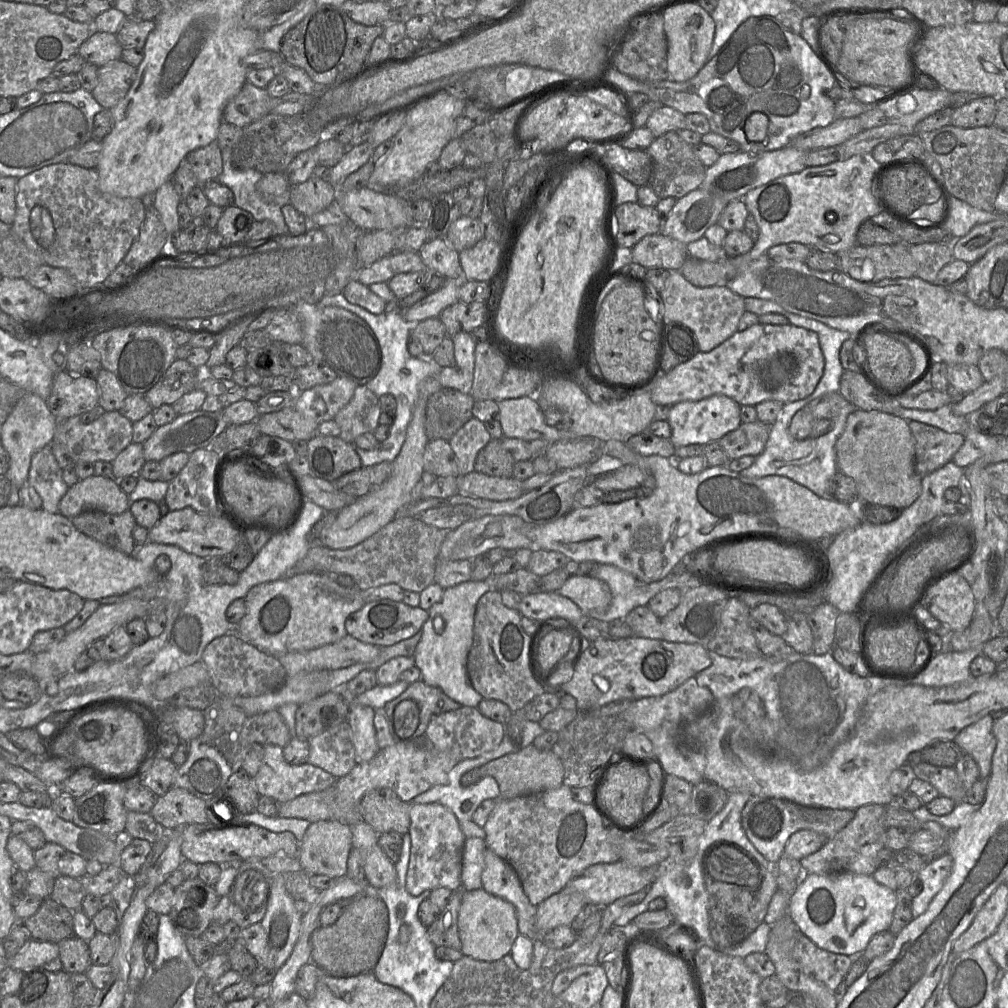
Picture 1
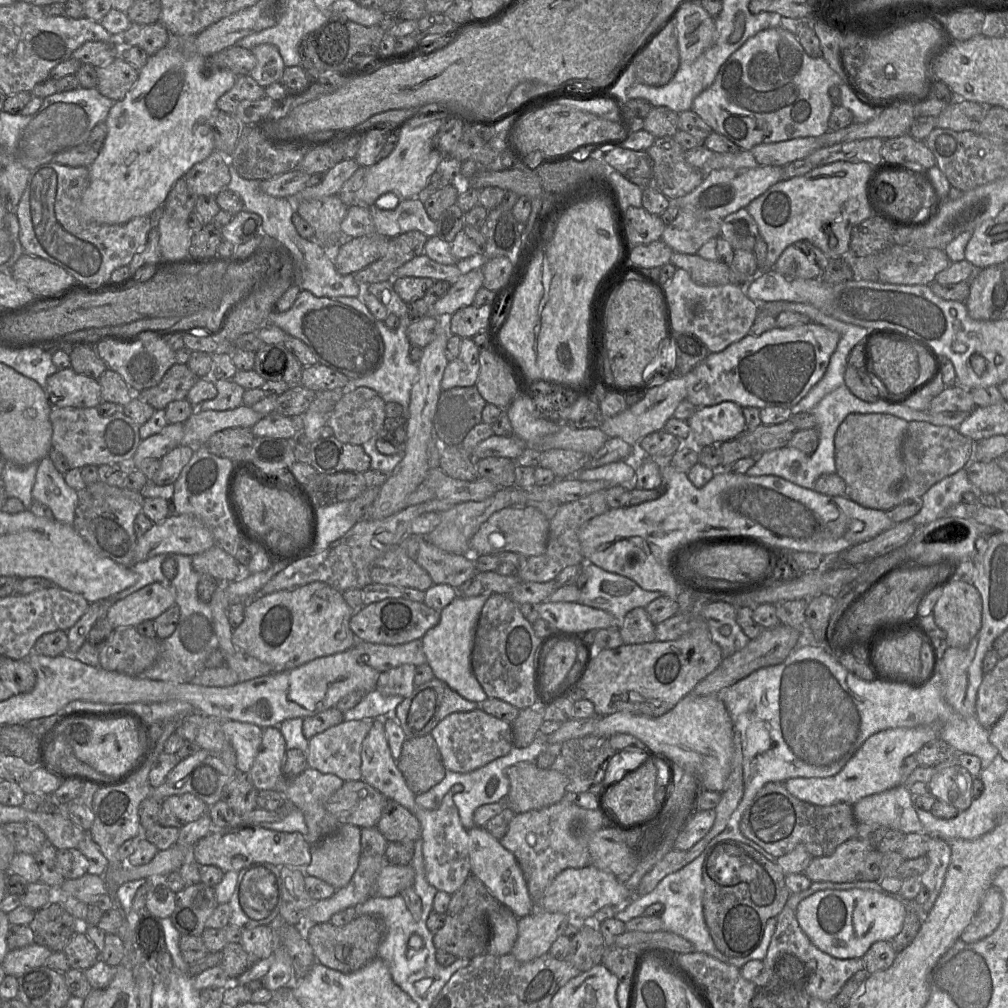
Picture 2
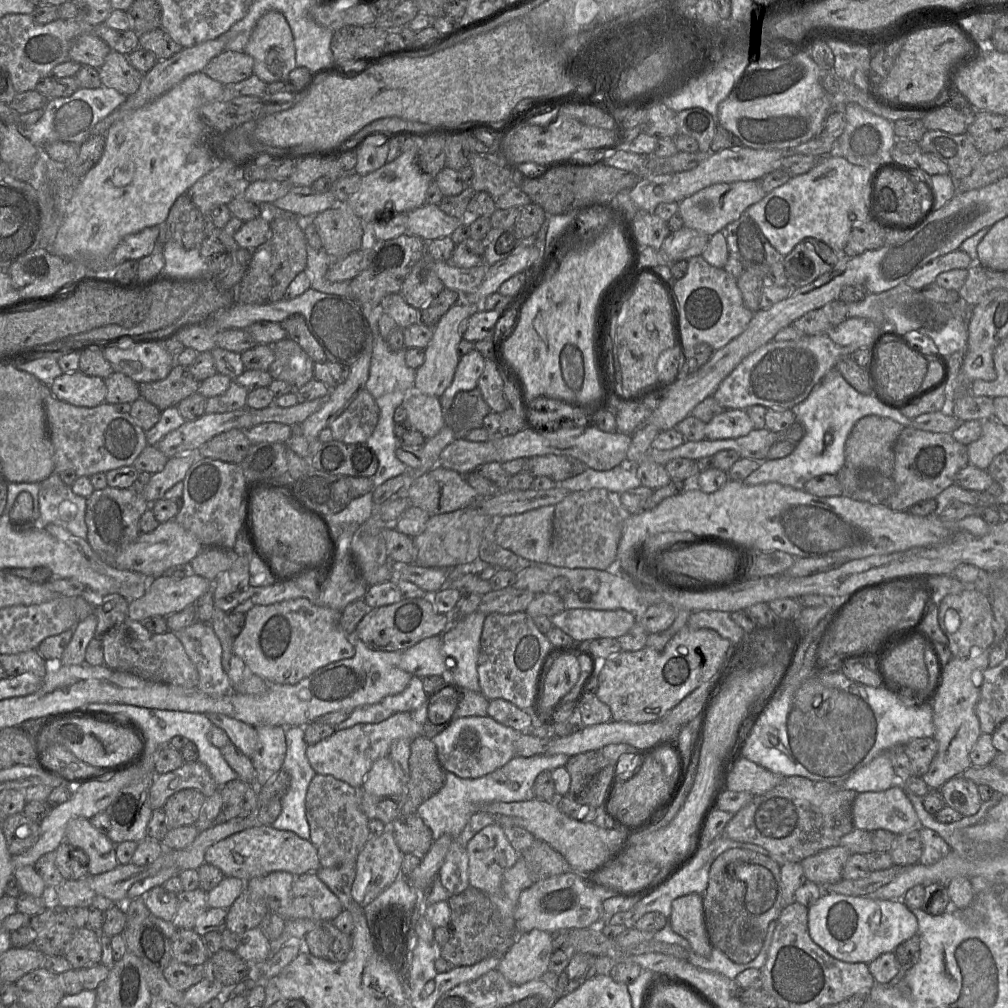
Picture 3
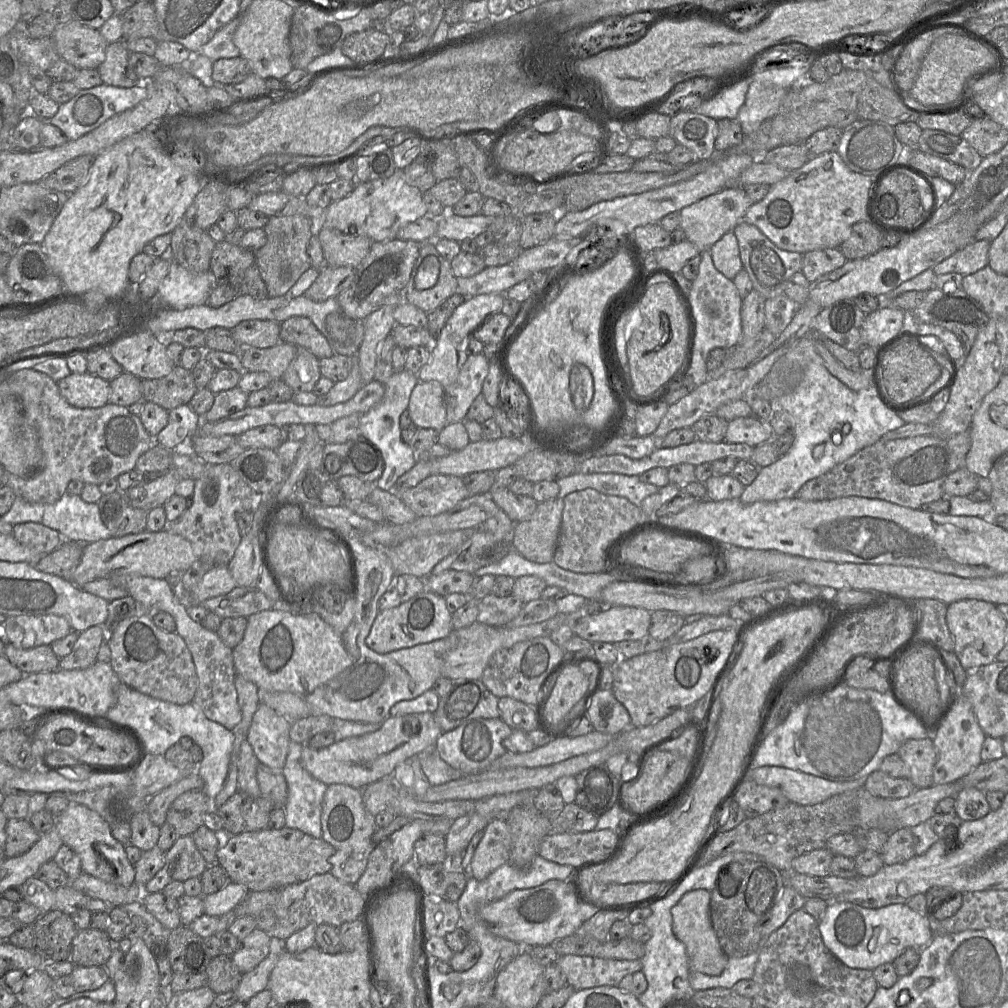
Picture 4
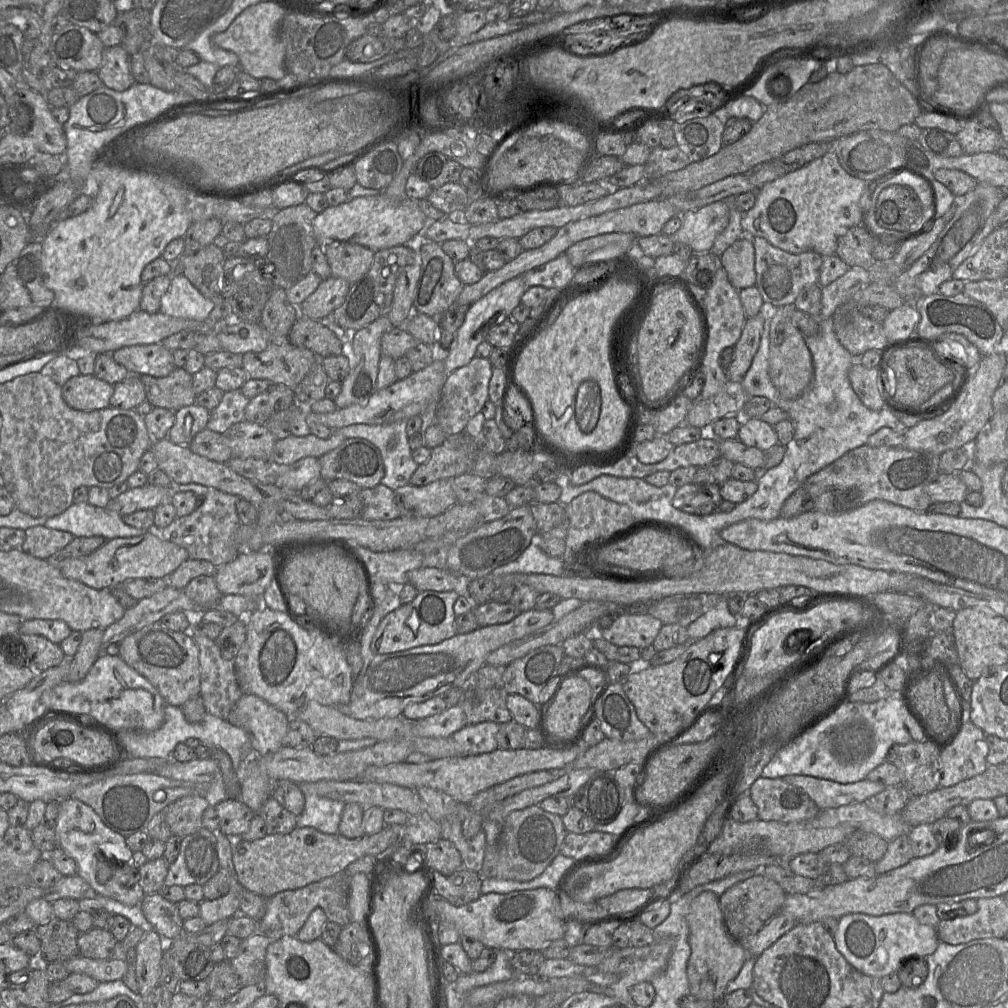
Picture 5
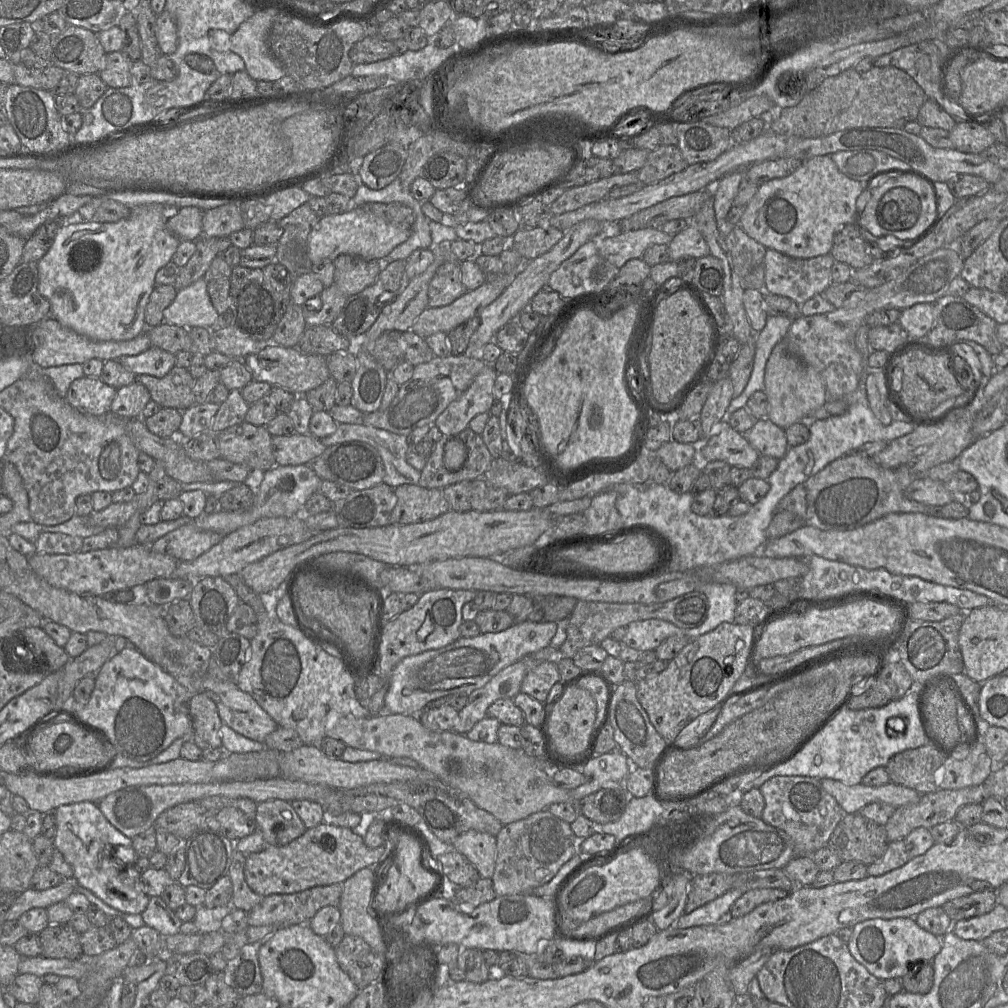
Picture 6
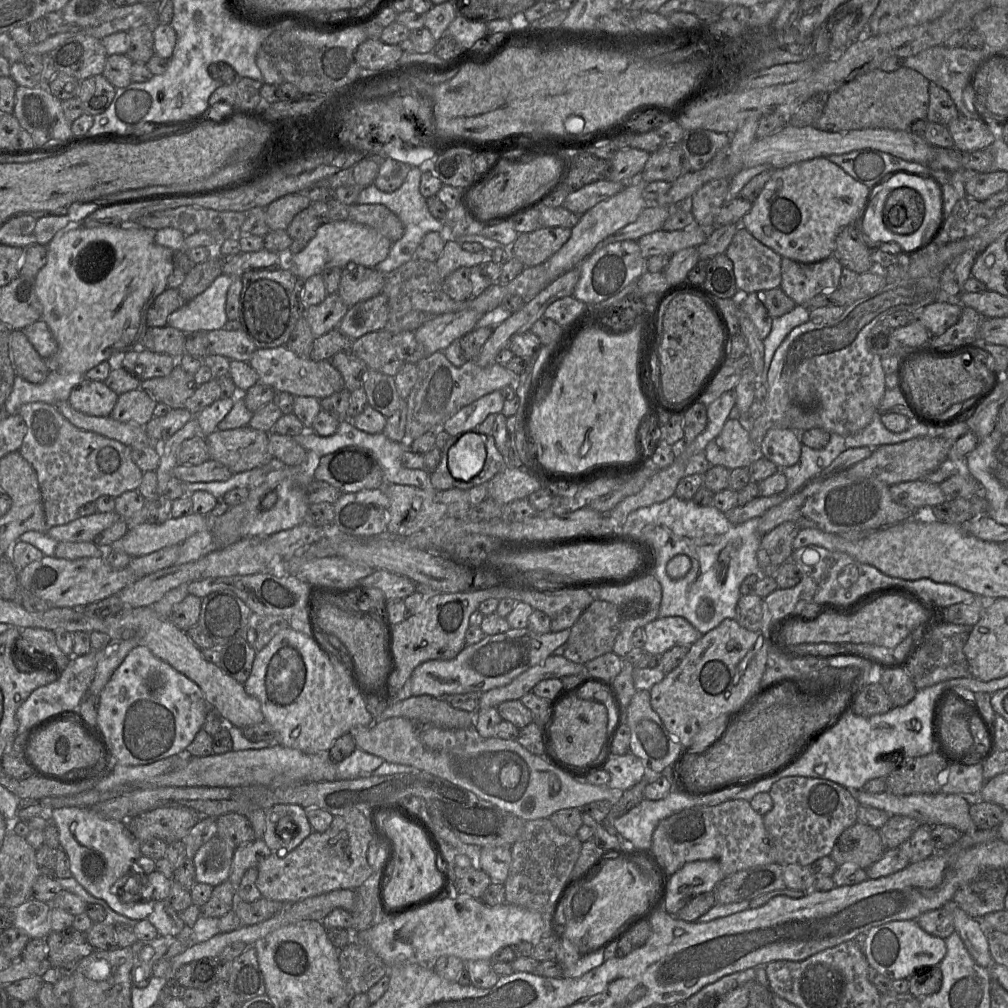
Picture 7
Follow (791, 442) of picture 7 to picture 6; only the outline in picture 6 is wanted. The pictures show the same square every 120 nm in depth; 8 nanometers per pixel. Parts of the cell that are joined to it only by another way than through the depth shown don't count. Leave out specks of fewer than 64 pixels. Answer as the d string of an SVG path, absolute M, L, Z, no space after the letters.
M767 418L755 420L753 427L744 435L760 455L780 460L789 448L785 429Z

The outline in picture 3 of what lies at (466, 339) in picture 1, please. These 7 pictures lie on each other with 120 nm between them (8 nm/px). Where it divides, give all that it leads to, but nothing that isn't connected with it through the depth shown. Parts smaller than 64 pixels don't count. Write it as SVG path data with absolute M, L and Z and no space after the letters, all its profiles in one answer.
M475 348L460 357L451 385L444 391L442 406L446 409L458 392L471 391L478 387L483 373L485 358Z

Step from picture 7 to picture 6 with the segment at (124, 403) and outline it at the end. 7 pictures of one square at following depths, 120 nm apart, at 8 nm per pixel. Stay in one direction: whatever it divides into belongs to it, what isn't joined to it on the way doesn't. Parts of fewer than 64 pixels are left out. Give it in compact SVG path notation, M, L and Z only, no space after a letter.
M134 381L117 389L110 412L119 417L139 418L150 400L151 397L146 387Z

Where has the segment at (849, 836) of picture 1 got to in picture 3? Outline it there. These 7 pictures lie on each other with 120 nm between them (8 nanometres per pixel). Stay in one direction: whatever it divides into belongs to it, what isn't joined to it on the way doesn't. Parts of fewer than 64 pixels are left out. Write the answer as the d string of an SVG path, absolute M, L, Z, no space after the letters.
M837 845L803 859L800 864L806 881L811 881L819 886L839 882L849 856L850 852L846 848Z

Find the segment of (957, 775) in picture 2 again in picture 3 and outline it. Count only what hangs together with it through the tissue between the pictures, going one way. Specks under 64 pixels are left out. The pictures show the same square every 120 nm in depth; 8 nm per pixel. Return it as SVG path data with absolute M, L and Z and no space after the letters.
M958 775L945 782L939 791L947 806L962 816L972 816L978 812L982 803L977 787L974 782Z

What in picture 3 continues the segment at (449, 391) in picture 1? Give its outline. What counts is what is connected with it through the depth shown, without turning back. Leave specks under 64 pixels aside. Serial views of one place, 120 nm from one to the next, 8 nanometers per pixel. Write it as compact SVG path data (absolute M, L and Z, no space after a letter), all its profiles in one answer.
M478 387L471 391L458 392L453 398L452 402L449 402L446 409L442 406L442 397L444 395L445 392L439 396L444 426L451 429L456 439L465 439L472 430L482 427L485 416L491 412L490 407L484 400L483 395Z

